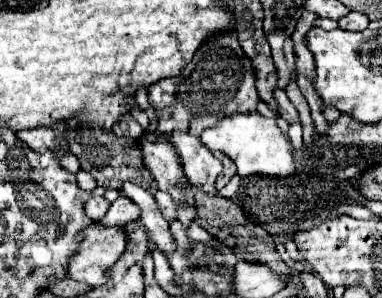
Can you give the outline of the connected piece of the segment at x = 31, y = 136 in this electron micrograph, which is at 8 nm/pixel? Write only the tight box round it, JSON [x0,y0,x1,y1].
[18,127,58,153]

